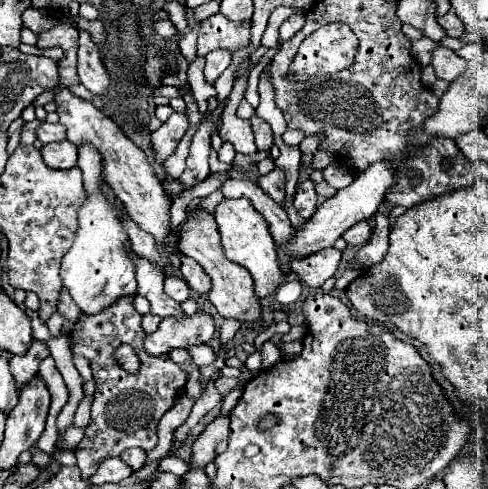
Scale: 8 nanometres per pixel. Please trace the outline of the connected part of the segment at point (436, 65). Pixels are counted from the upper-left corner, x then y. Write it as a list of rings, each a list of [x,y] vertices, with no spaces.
[[[439,44],[431,54],[431,66],[437,78],[453,82],[457,76],[461,76],[467,70],[467,60],[457,56],[451,48]]]

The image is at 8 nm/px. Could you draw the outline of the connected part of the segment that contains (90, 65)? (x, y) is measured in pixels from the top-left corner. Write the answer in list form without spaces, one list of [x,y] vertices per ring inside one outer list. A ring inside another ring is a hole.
[[[79,30],[79,52],[77,52],[77,72],[81,84],[91,94],[105,94],[109,92],[109,86],[113,84],[107,68],[101,64],[99,50],[91,42],[91,36],[87,30]]]

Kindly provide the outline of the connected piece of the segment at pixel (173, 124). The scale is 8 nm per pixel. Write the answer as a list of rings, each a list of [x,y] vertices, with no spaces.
[[[183,110],[183,112],[173,112],[159,130],[151,132],[151,146],[157,154],[157,162],[163,162],[167,156],[173,154],[187,128],[189,128],[189,116],[187,110]]]

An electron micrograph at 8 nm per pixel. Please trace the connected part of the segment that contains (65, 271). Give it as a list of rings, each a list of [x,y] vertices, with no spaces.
[[[91,146],[79,148],[77,166],[83,172],[83,184],[89,194],[89,202],[85,202],[79,210],[77,238],[73,242],[73,248],[63,256],[61,280],[83,314],[99,314],[101,310],[115,304],[117,300],[125,296],[135,296],[137,292],[135,266],[125,254],[127,234],[119,224],[119,212],[113,210],[107,204],[105,196],[99,192],[99,184],[103,182],[99,152],[95,154]]]

